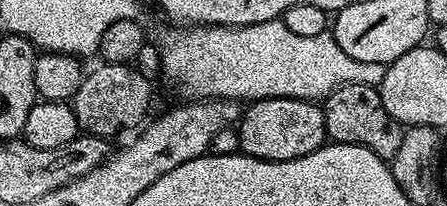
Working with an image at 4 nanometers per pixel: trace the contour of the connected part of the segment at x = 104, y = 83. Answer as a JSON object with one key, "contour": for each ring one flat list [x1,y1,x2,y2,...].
{"contour":[[100,63,97,66,82,77,79,91,71,99,78,129,97,137,112,138,111,136,123,130,137,125,140,127,146,121,145,116,151,104,152,81,139,74,131,64]]}

